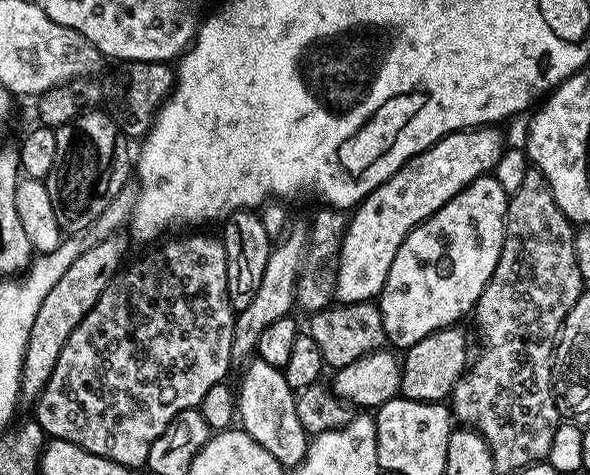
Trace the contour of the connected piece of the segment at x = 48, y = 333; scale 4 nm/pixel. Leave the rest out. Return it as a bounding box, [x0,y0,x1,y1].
[18,235,126,405]

